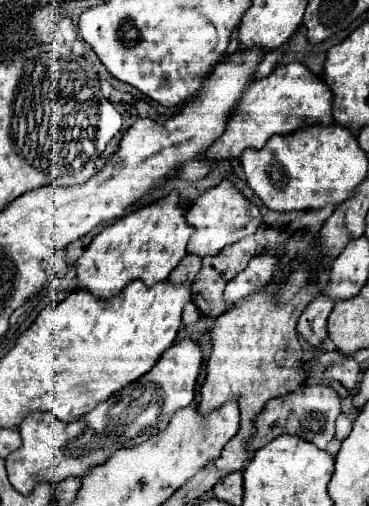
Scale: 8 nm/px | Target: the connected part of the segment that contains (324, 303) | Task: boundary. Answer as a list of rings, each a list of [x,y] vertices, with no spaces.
[[[320,295],[306,307],[306,311],[298,319],[298,327],[296,327],[298,335],[302,339],[306,339],[306,343],[314,349],[322,347],[328,339],[326,319],[328,319],[332,307],[334,307],[334,303],[326,295]]]

